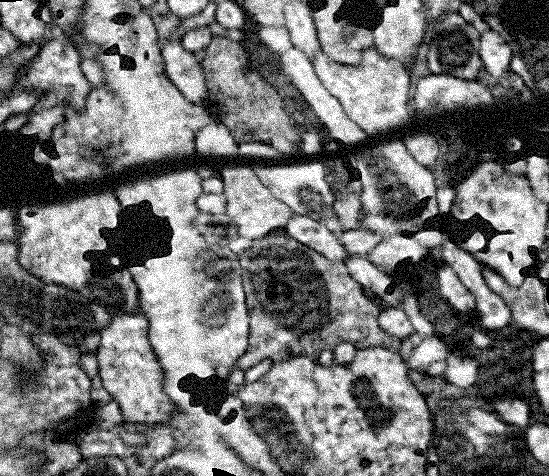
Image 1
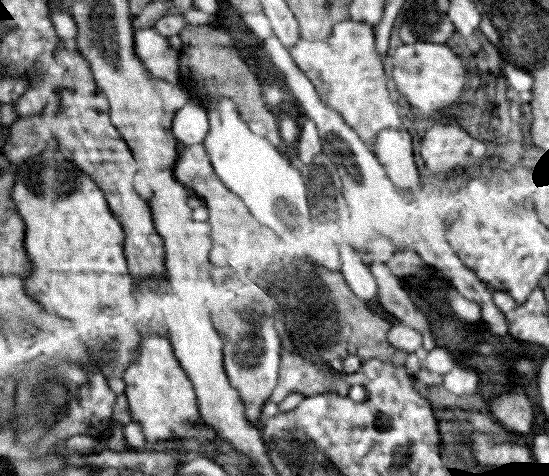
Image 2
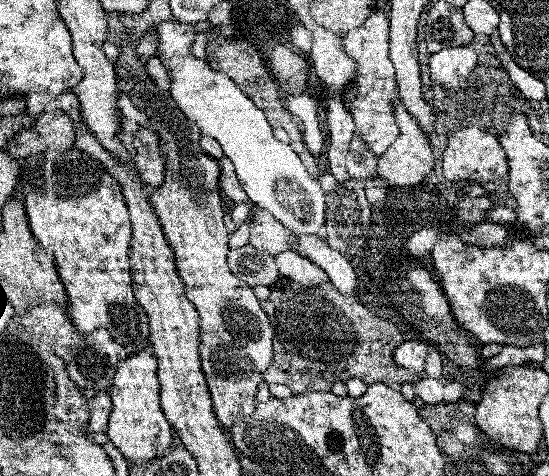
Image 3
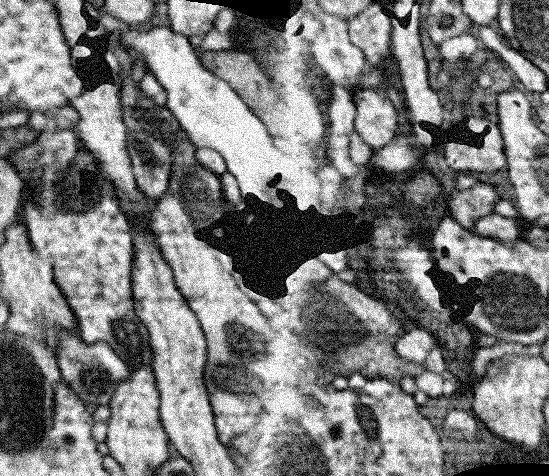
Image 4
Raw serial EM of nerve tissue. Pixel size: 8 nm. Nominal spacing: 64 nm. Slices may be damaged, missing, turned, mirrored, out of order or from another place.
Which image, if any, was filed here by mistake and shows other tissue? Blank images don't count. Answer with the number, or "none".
none

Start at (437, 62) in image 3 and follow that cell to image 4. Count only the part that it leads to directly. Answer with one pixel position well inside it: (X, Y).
(462, 48)

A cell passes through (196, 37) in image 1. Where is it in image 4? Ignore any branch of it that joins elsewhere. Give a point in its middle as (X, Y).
(212, 115)

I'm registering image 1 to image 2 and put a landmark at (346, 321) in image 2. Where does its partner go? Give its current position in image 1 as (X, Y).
(339, 304)

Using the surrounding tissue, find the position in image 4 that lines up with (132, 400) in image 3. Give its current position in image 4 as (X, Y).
(131, 410)

